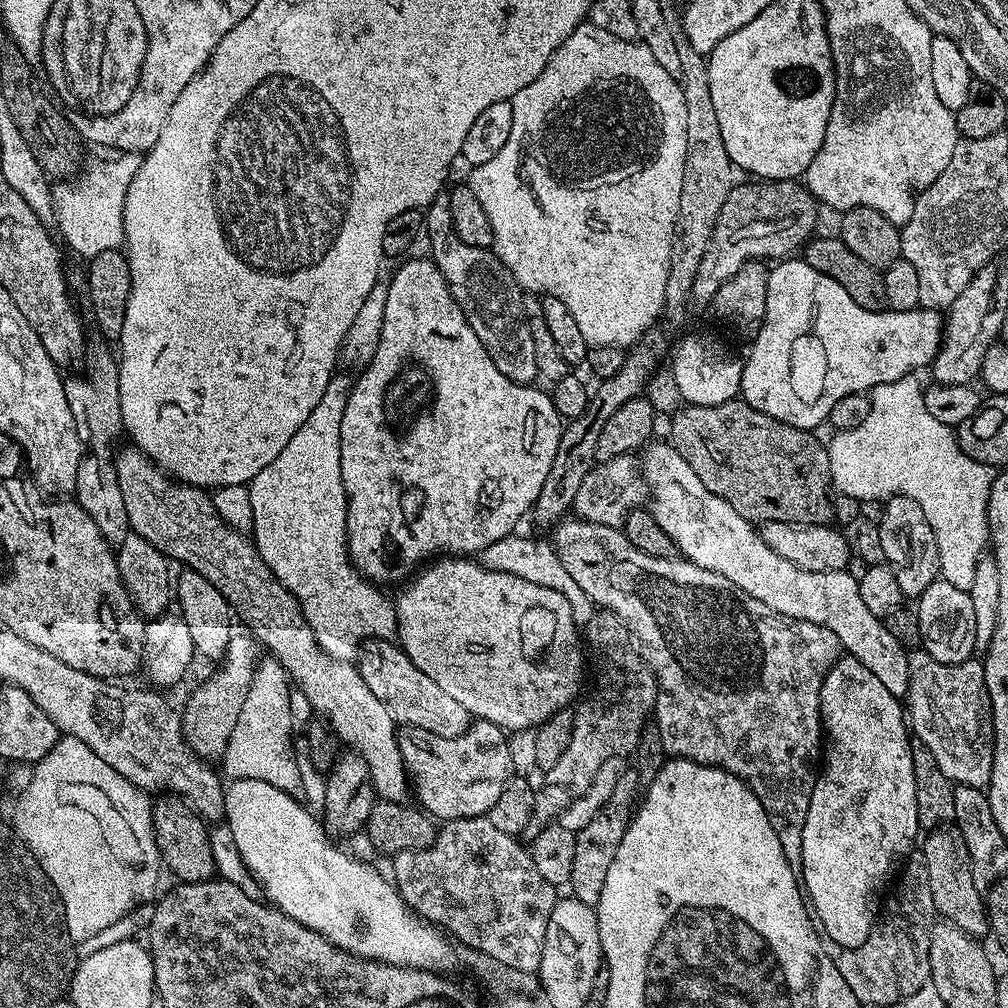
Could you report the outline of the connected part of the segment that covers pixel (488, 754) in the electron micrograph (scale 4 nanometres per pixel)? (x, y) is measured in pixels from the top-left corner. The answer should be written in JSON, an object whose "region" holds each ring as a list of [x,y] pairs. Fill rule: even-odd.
{"region":[[[477,719],[466,731],[454,738],[438,738],[438,734],[430,734],[430,730],[404,726],[399,729],[398,739],[400,756],[408,770],[414,796],[416,792],[420,799],[419,807],[440,822],[487,814],[490,806],[494,806],[494,801],[498,799],[498,794],[502,794],[502,786],[506,786],[508,777],[513,775],[505,729],[491,724],[489,720]]]}

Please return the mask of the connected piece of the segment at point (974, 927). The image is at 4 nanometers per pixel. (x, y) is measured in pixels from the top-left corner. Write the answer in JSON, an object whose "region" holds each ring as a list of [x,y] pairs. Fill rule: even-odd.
{"region":[[[941,826],[929,831],[923,840],[926,878],[930,878],[930,894],[934,898],[937,913],[947,923],[958,926],[958,930],[962,930],[967,936],[987,937],[990,929],[986,896],[974,882],[974,874],[970,866],[970,850],[966,850],[966,842],[962,842],[962,834],[954,826]]]}

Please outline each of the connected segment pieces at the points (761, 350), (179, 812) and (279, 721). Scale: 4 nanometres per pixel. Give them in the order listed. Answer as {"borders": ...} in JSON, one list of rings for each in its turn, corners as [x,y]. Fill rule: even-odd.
{"borders":[[[[785,258],[768,272],[766,314],[751,341],[748,360],[743,361],[740,396],[745,404],[775,420],[795,428],[816,430],[831,414],[839,400],[851,392],[871,390],[878,384],[894,382],[915,373],[915,368],[927,369],[938,354],[946,323],[939,311],[923,306],[909,312],[871,312],[862,310],[834,278],[822,274],[802,258]]],[[[164,794],[161,797],[152,805],[152,834],[156,838],[156,848],[160,851],[163,867],[167,871],[169,868],[177,876],[177,881],[186,884],[213,879],[217,870],[205,821],[179,796]]],[[[286,669],[280,671],[280,682],[250,682],[246,702],[242,702],[242,714],[238,714],[234,734],[230,734],[230,742],[222,757],[225,772],[223,775],[228,775],[229,781],[254,778],[258,782],[270,782],[270,786],[291,796],[301,795],[302,778],[299,776],[298,762],[292,752],[294,705],[290,702],[290,694],[293,690]]]]}

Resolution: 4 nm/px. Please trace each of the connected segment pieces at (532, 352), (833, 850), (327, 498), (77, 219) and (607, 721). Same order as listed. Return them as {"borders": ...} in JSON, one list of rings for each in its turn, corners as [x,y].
{"borders":[[[[441,194],[428,205],[423,213],[423,231],[428,232],[428,244],[432,247],[430,259],[438,266],[446,286],[458,302],[470,330],[478,334],[478,342],[486,346],[486,354],[515,384],[532,384],[540,368],[536,365],[538,346],[530,334],[526,315],[526,296],[510,270],[496,257],[495,251],[478,246],[466,246],[462,238],[456,236],[450,218],[450,202],[447,195]]],[[[844,654],[837,664],[826,674],[822,682],[822,694],[820,695],[820,719],[822,732],[826,737],[826,743],[822,748],[822,767],[816,777],[816,785],[810,794],[810,810],[806,810],[806,826],[802,826],[802,888],[806,893],[807,903],[811,911],[818,918],[822,918],[824,927],[823,935],[843,948],[857,948],[866,942],[873,923],[882,907],[882,895],[880,891],[888,880],[892,871],[897,871],[898,865],[913,851],[912,843],[921,835],[922,829],[918,818],[918,798],[914,794],[914,762],[912,761],[912,746],[910,743],[910,728],[906,723],[906,712],[901,701],[862,662],[858,662],[853,656]]],[[[343,370],[333,374],[322,394],[322,402],[318,402],[310,418],[298,426],[298,434],[294,434],[294,438],[286,442],[282,454],[278,454],[278,458],[274,458],[274,462],[270,462],[270,466],[266,466],[266,470],[259,472],[247,485],[252,507],[250,536],[256,545],[256,553],[284,583],[286,590],[295,596],[316,643],[325,652],[333,654],[343,653],[343,648],[371,639],[392,640],[398,632],[395,603],[387,600],[380,593],[383,591],[371,580],[365,580],[348,557],[348,495],[342,482],[340,427],[353,383],[353,377],[348,377]]],[[[136,154],[113,157],[113,160],[85,163],[79,174],[57,183],[60,185],[56,184],[54,188],[54,223],[64,235],[63,243],[68,243],[83,258],[97,256],[102,250],[114,250],[124,244],[126,190],[140,168],[141,157]]],[[[596,610],[583,625],[582,632],[589,649],[600,648],[605,664],[596,676],[596,689],[575,705],[574,734],[570,734],[570,746],[566,746],[558,763],[543,773],[544,785],[536,788],[532,817],[523,833],[528,838],[538,835],[547,824],[559,817],[562,810],[566,810],[566,806],[570,806],[570,802],[574,802],[574,798],[582,798],[582,794],[590,790],[590,782],[594,782],[594,774],[602,770],[602,762],[635,753],[640,736],[656,707],[656,679],[640,659],[639,651],[624,645],[624,625],[615,616]]]]}

